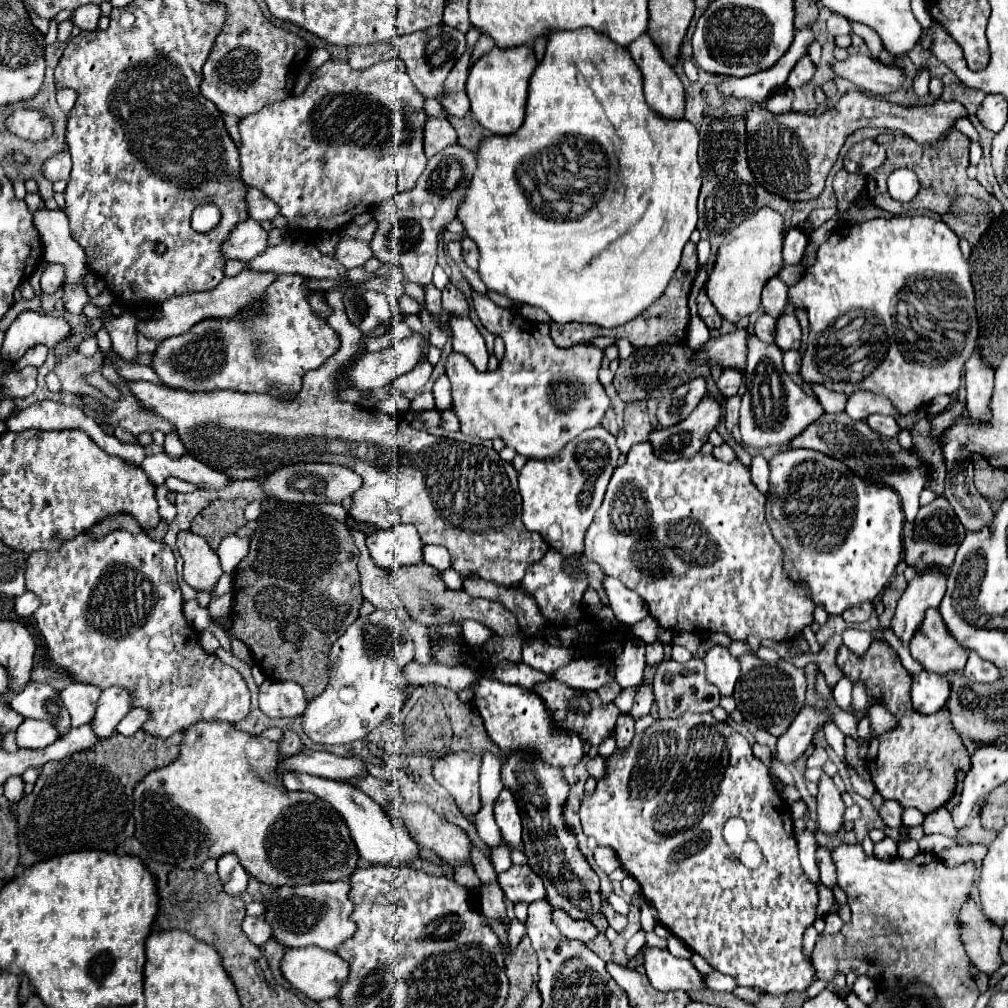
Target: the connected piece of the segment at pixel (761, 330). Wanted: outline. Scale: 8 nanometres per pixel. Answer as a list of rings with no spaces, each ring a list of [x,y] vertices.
[[[760,314],[760,316],[756,318],[754,332],[756,332],[756,336],[758,336],[762,342],[772,344],[772,342],[774,342],[774,330],[776,330],[776,318],[772,318],[770,314]]]

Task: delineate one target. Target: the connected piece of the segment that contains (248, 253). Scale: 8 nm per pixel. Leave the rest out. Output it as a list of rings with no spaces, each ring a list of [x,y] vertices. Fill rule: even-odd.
[[[246,218],[244,222],[236,224],[236,228],[224,240],[220,252],[228,260],[242,260],[250,262],[268,246],[268,234],[260,226],[260,222]]]

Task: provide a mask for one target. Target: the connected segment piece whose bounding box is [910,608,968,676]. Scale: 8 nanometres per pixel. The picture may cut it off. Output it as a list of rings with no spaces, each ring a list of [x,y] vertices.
[[[938,608],[928,610],[924,626],[920,626],[916,638],[912,638],[910,642],[910,652],[912,658],[920,662],[924,670],[934,672],[938,676],[962,670],[968,658],[968,650],[954,640]]]

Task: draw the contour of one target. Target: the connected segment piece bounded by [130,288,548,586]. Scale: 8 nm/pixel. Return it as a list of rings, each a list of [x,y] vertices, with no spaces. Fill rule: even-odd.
[[[332,288],[326,292],[326,302],[328,306],[332,308],[332,314],[328,316],[328,324],[340,334],[340,340],[342,340],[342,346],[338,348],[338,352],[328,358],[320,368],[308,372],[304,376],[304,384],[302,384],[302,390],[298,394],[298,398],[294,402],[282,402],[282,400],[276,400],[268,394],[244,394],[244,392],[238,392],[238,390],[214,390],[210,394],[184,394],[184,390],[172,390],[164,384],[152,384],[152,382],[130,382],[130,392],[134,394],[134,398],[140,402],[142,408],[158,414],[160,418],[168,420],[172,424],[172,428],[176,430],[178,438],[182,440],[182,444],[186,446],[188,454],[194,454],[194,458],[198,458],[200,462],[216,468],[216,470],[224,470],[224,474],[228,474],[230,478],[234,480],[254,480],[254,478],[260,478],[272,470],[276,470],[278,466],[282,464],[296,464],[296,462],[330,462],[330,464],[344,464],[344,466],[350,466],[354,470],[356,466],[356,472],[362,476],[362,486],[356,490],[356,494],[352,496],[352,506],[350,506],[350,514],[360,520],[360,522],[370,522],[378,528],[392,528],[396,524],[414,524],[422,542],[424,544],[438,544],[438,546],[446,546],[452,554],[452,568],[462,574],[462,576],[480,576],[484,580],[492,580],[492,582],[500,582],[502,586],[516,586],[520,584],[520,578],[524,576],[524,570],[530,562],[538,562],[546,550],[548,550],[548,544],[544,542],[544,538],[540,538],[540,534],[536,532],[530,532],[524,528],[524,524],[520,522],[520,514],[522,514],[522,498],[520,498],[520,492],[518,492],[518,472],[508,464],[504,462],[498,452],[490,446],[490,444],[466,444],[466,442],[456,442],[456,440],[450,440],[450,438],[440,438],[440,436],[432,436],[424,430],[416,430],[412,428],[404,418],[394,418],[394,416],[388,416],[388,414],[382,414],[382,412],[376,412],[376,410],[364,410],[356,404],[348,404],[348,402],[340,402],[336,398],[336,392],[338,392],[338,386],[340,386],[340,378],[342,378],[342,372],[346,370],[346,366],[352,362],[354,354],[358,354],[358,346],[362,342],[362,332],[348,320],[346,316],[346,310],[344,310],[344,304],[342,304],[342,292],[338,288]],[[482,516],[488,518],[488,524],[484,526],[482,524]]]

